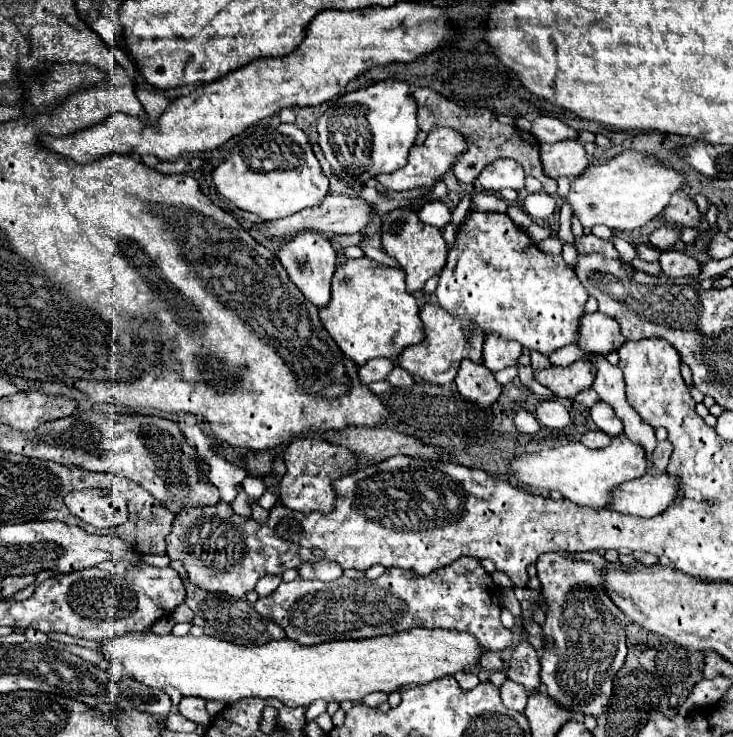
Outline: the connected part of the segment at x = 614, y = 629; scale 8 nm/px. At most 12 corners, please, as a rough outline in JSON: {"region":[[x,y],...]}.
{"region":[[538,558],[546,692],[598,718],[626,616],[594,564]]}

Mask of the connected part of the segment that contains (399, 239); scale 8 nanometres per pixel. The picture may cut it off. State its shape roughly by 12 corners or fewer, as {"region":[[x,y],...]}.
{"region":[[414,210],[384,216],[382,248],[422,290],[446,266],[436,226]]}

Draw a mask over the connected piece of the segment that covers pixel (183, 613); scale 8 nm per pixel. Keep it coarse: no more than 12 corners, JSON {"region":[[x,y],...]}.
{"region":[[186,602],[172,612],[176,622],[192,622],[194,612]]}

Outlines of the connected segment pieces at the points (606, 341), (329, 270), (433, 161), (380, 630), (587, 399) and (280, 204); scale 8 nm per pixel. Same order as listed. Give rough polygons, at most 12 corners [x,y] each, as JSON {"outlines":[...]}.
{"outlines":[[[600,312],[580,320],[578,346],[610,354],[626,342],[620,324]],[[298,232],[276,250],[298,290],[330,300],[336,252],[320,232]],[[432,128],[408,164],[378,174],[386,190],[432,188],[466,152],[462,134]],[[468,556],[428,576],[298,576],[258,598],[300,644],[420,626],[512,646]],[[592,388],[574,396],[574,402],[590,408],[596,400]],[[296,124],[242,138],[212,172],[236,208],[278,220],[328,194]]]}

